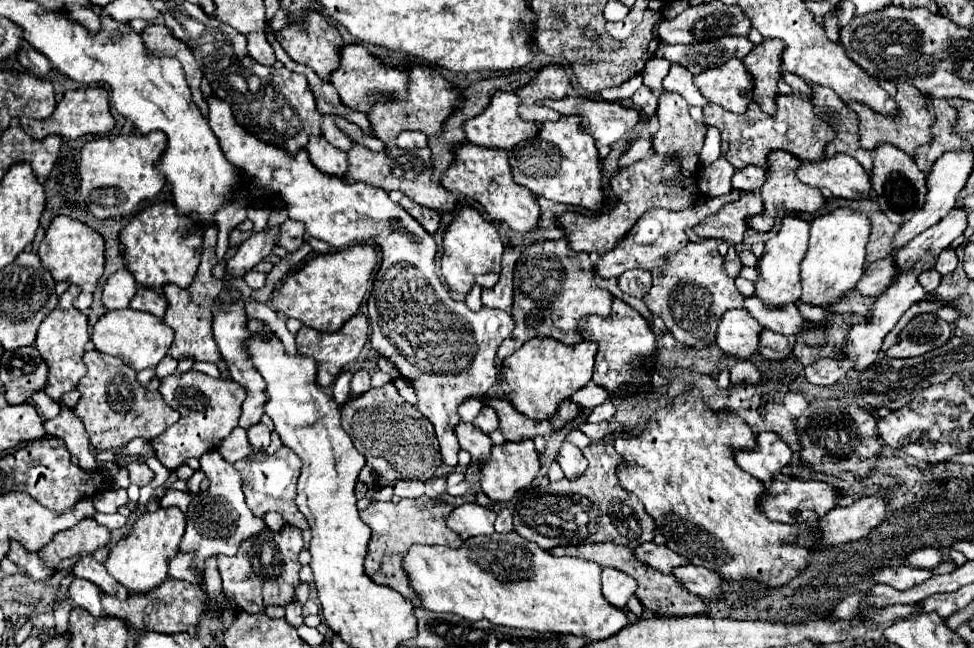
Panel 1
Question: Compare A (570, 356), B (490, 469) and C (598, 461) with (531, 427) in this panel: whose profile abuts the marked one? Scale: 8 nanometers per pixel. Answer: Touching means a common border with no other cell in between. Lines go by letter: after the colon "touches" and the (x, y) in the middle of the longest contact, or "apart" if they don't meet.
A: touches (514, 406)
B: touches (520, 441)
C: apart

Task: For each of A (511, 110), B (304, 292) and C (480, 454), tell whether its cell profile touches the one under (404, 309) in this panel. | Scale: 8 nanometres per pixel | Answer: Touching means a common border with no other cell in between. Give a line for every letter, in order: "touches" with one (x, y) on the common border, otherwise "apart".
A: apart
B: touches (356, 244)
C: touches (456, 436)

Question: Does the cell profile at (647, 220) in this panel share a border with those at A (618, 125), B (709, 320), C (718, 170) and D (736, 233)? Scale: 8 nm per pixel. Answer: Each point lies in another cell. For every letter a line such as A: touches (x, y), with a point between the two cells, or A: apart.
A: apart
B: touches (667, 257)
C: touches (717, 195)
D: touches (719, 209)

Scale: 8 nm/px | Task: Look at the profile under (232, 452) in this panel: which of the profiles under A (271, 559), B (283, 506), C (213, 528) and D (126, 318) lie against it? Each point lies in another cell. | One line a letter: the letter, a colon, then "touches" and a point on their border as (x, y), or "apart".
A: apart
B: touches (243, 457)
C: touches (223, 457)
D: apart

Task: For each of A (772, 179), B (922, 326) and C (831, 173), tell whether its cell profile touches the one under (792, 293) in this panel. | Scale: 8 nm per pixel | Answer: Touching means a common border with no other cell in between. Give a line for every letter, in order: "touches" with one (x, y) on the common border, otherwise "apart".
A: touches (789, 214)
B: apart
C: apart

